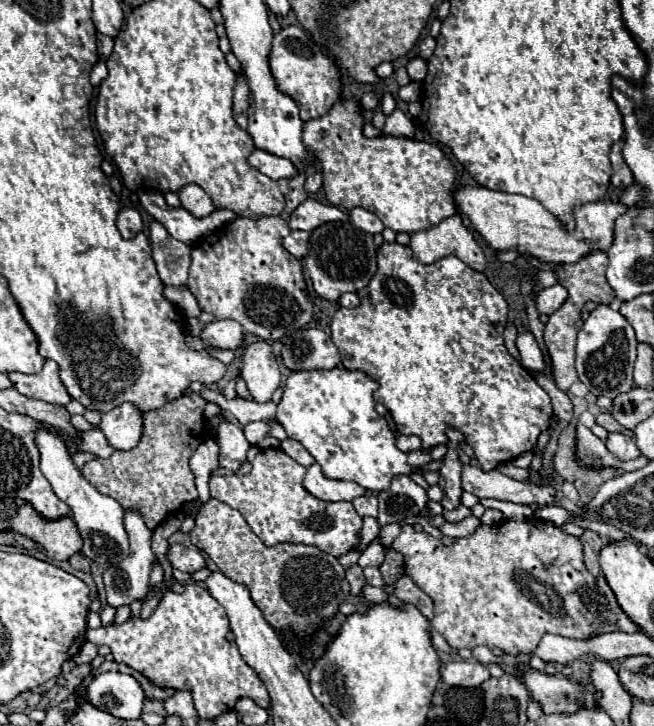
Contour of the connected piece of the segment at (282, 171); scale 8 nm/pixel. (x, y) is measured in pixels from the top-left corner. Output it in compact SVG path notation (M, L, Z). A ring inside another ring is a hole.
M255 148L249 154L249 164L253 168L257 168L259 172L263 172L265 176L269 176L271 180L279 180L279 178L293 178L297 174L297 170L293 168L293 164L287 158L275 156L271 152L263 152L259 148Z

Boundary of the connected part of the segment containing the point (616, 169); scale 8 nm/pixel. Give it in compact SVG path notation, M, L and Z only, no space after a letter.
M623 140L615 142L611 148L611 166L613 166L613 174L611 174L611 184L615 188L627 188L633 184L633 174L629 170L629 166L623 160Z

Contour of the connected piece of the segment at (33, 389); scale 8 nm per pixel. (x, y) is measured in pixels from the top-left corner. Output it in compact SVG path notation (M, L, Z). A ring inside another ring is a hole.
M47 360L43 370L37 374L11 372L9 380L13 382L13 388L19 390L23 396L45 400L51 404L61 404L61 406L67 406L71 402L71 396L67 394L59 378L59 366L53 360Z

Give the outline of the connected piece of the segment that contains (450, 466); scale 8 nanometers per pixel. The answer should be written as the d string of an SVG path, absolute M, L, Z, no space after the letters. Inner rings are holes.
M449 430L447 436L449 436L449 444L447 444L449 452L445 454L443 466L439 470L441 472L441 488L445 492L441 504L443 504L443 508L457 508L461 504L461 492L463 492L463 488L461 488L463 464L459 462L459 456L457 456L457 452L459 452L457 444L463 442L463 434L457 430Z

